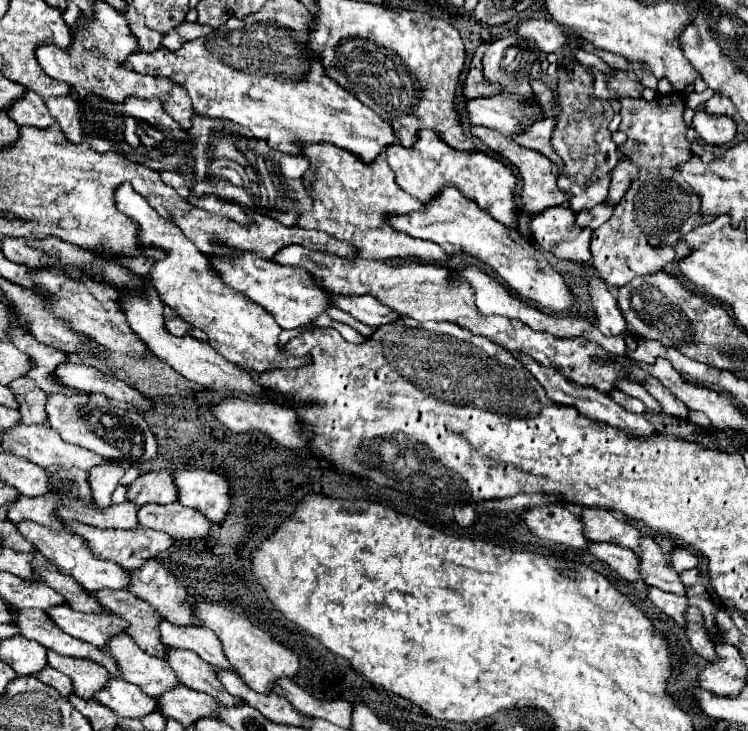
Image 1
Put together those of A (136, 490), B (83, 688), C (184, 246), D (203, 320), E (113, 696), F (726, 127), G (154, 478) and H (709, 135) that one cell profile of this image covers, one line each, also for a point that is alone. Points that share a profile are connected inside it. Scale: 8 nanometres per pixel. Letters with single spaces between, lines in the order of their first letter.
A G
B
C D
E
F H

